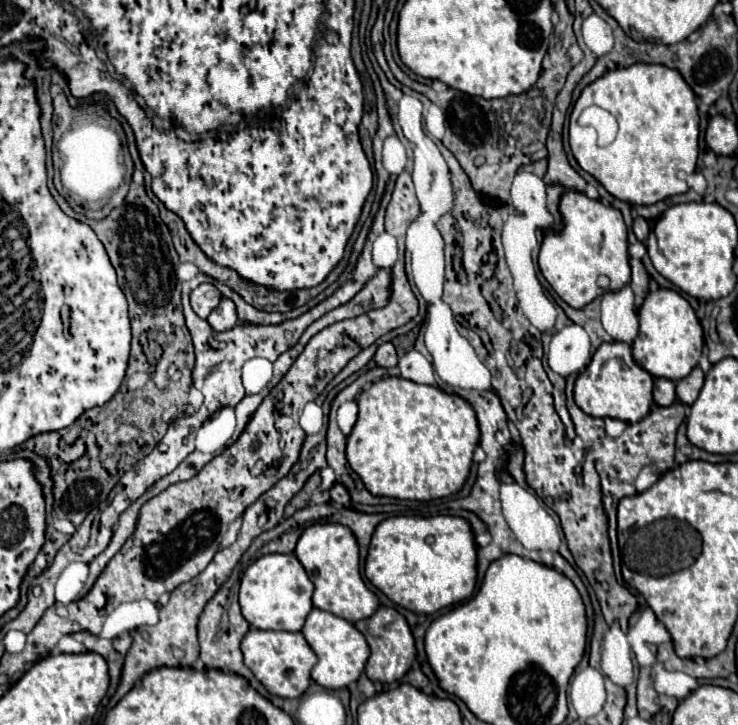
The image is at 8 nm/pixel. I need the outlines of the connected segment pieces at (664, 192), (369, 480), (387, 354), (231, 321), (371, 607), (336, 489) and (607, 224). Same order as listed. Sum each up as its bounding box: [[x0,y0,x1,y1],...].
[[568,62,700,206],[346,378,480,500],[374,342,398,368],[208,298,238,332],[294,524,378,622],[330,484,350,506],[540,192,630,308]]

